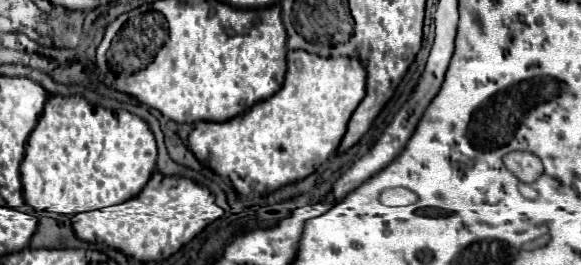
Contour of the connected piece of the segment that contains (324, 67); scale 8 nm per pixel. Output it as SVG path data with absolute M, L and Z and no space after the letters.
M289 50L285 82L277 94L231 120L197 122L189 134L189 148L217 174L227 176L239 196L277 190L315 172L317 164L339 148L347 122L365 96L365 78L359 58L321 58Z

